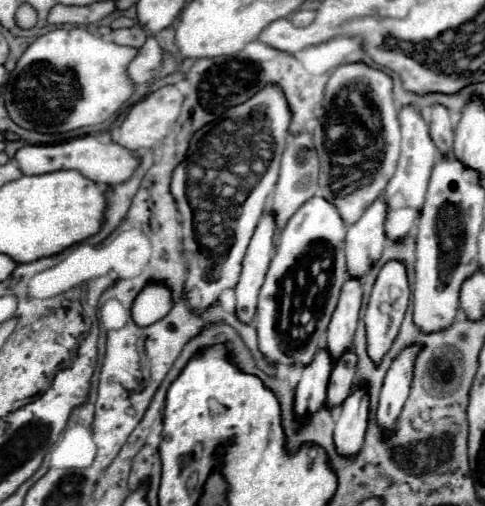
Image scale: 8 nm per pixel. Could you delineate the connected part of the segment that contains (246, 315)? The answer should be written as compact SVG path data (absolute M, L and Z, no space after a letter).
M266 212L254 230L254 236L242 260L242 274L236 284L236 314L242 322L252 322L256 314L260 288L276 246L276 230L278 226L274 214Z

